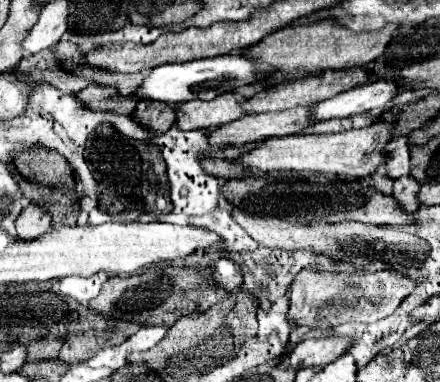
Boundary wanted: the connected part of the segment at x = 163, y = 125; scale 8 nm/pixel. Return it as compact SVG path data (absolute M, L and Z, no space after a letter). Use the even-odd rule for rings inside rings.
M138 103L136 115L148 123L148 127L154 133L166 131L174 119L176 119L176 105L164 105L164 103Z

